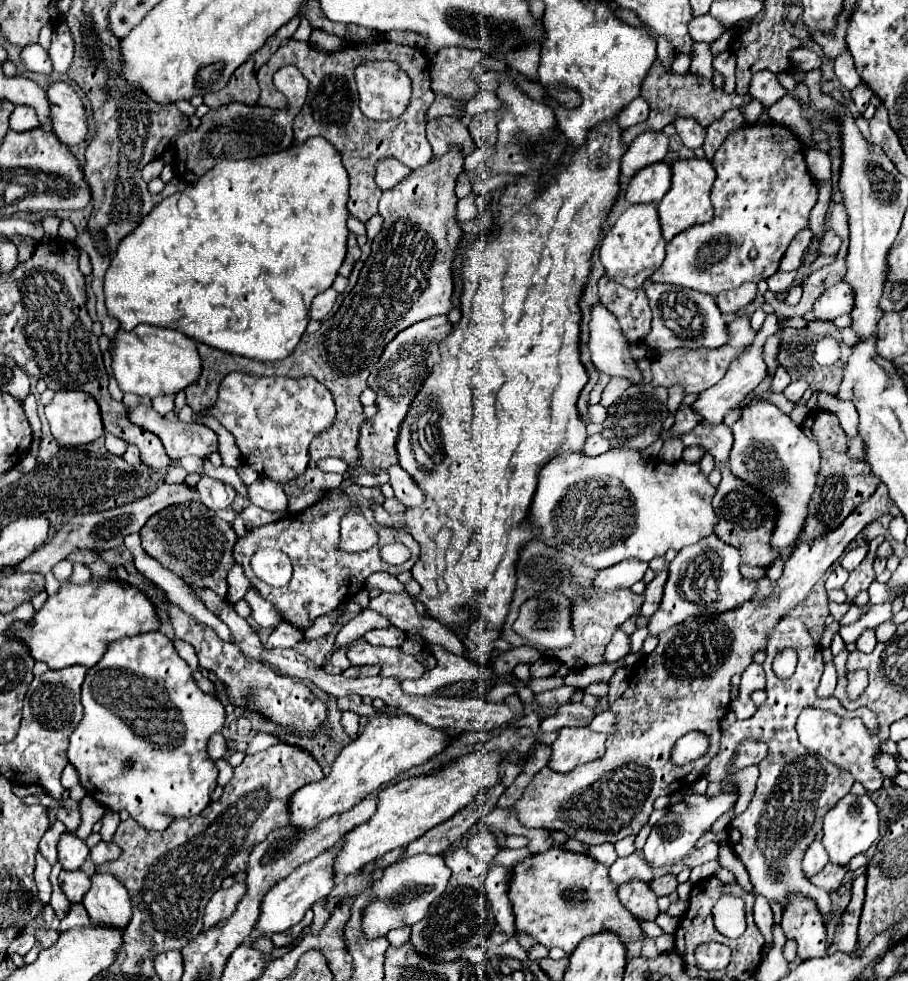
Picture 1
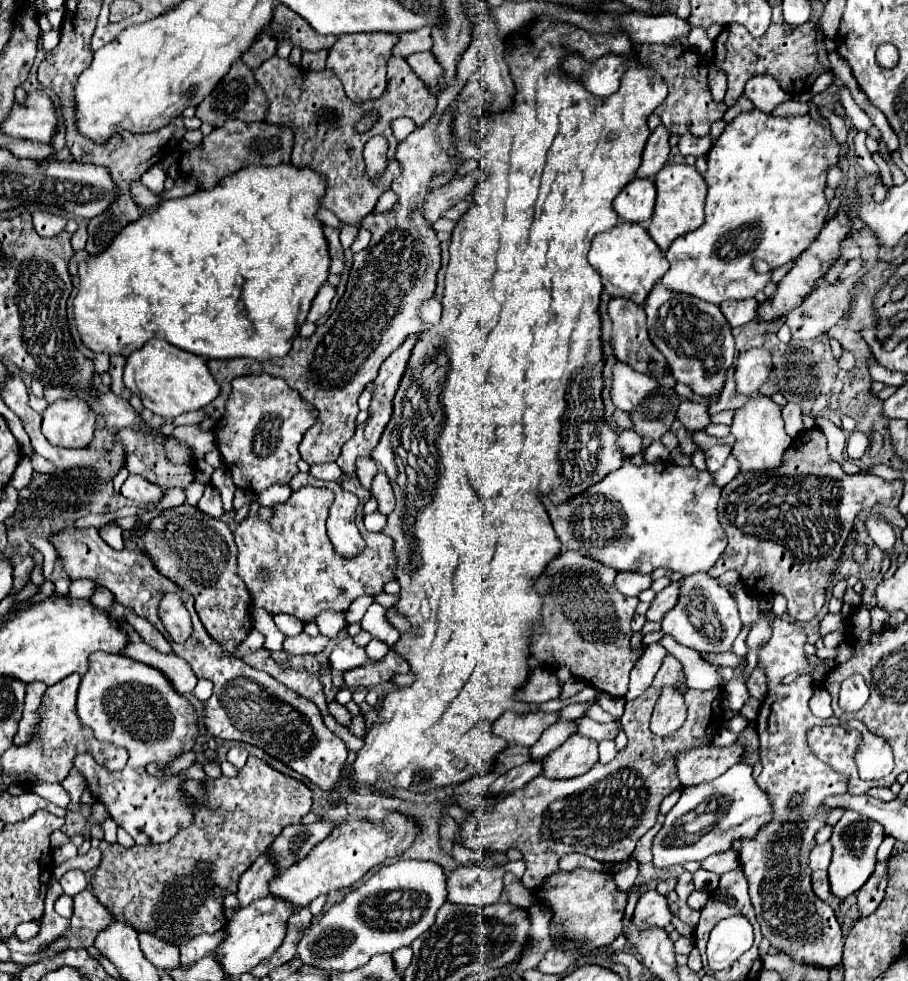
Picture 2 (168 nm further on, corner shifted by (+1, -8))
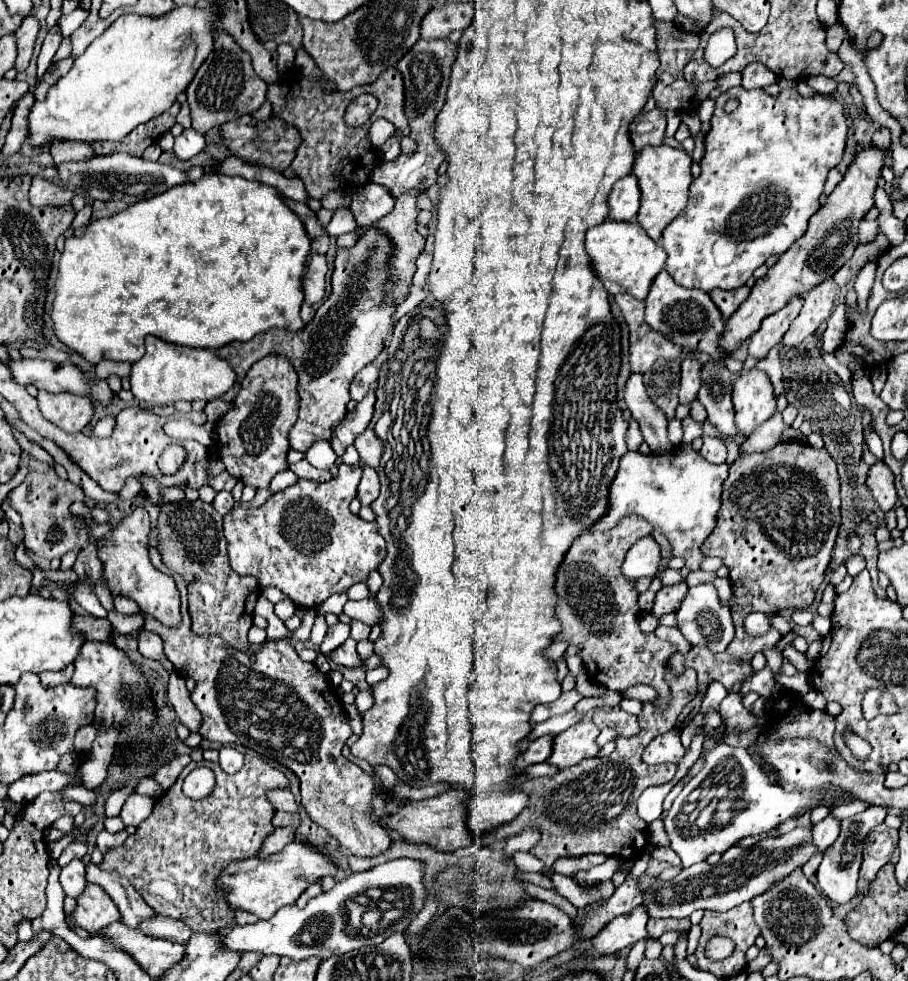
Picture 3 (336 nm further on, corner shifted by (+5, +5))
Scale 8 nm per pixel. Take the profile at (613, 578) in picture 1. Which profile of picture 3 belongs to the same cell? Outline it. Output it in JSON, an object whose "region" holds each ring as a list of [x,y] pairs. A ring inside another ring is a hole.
{"region":[[[650,535],[638,540],[627,551],[625,561],[621,565],[621,573],[629,581],[637,581],[639,577],[654,577],[659,561],[661,561],[659,545]]]}

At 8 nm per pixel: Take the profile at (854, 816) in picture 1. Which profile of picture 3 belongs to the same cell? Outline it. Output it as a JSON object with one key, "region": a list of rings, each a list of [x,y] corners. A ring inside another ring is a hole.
{"region":[[[867,807],[865,811],[841,821],[841,833],[839,833],[837,841],[823,853],[823,861],[817,871],[819,887],[825,897],[829,897],[835,903],[847,903],[855,895],[859,867],[863,861],[863,841],[873,827],[883,823],[885,815],[887,815],[887,811],[883,807]]]}

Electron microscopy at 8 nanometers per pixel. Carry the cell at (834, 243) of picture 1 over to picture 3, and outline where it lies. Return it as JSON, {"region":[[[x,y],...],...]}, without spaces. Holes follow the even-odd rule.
{"region":[[[861,221],[859,225],[859,243],[871,243],[875,239],[875,235],[879,233],[877,221]]]}

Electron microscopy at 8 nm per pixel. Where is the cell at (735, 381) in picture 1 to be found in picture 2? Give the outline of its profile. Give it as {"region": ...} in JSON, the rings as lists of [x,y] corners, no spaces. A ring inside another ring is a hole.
{"region":[[[751,348],[743,352],[737,360],[735,368],[735,380],[737,380],[737,392],[759,392],[759,388],[767,382],[771,374],[773,362],[771,352],[767,348]]]}

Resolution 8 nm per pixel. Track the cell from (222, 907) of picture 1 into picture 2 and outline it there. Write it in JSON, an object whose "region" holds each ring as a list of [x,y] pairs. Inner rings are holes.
{"region":[[[269,852],[261,854],[239,880],[237,898],[241,906],[247,906],[259,898],[265,898],[269,892],[269,882],[275,878],[275,874],[277,874],[277,866],[271,854]]]}

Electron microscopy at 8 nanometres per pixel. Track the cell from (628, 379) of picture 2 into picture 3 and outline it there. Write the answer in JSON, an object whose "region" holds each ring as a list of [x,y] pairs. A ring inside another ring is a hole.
{"region":[[[631,373],[629,379],[625,381],[623,401],[631,411],[633,419],[639,423],[643,439],[647,441],[651,451],[653,453],[671,451],[673,445],[667,439],[667,419],[663,413],[659,413],[659,409],[655,409],[653,401],[649,401],[641,373]]]}

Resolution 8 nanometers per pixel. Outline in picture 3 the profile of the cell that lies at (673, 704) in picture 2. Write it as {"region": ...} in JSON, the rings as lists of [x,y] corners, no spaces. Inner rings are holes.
{"region":[[[629,517],[623,519],[619,529],[611,529],[611,533],[583,533],[571,543],[555,573],[555,615],[561,621],[561,633],[553,641],[581,647],[579,657],[585,661],[587,675],[601,687],[621,693],[637,683],[651,685],[657,691],[657,699],[652,704],[655,709],[665,711],[671,701],[671,689],[665,681],[665,661],[677,649],[661,641],[655,633],[643,633],[639,629],[641,611],[637,607],[637,593],[633,583],[619,575],[623,553],[651,531],[647,521]]]}

